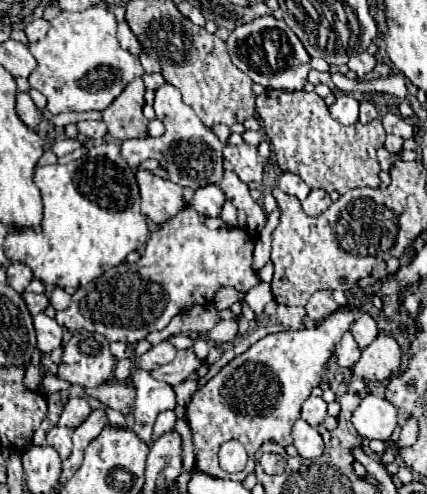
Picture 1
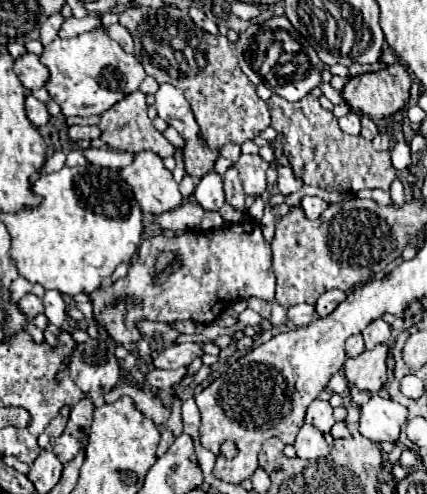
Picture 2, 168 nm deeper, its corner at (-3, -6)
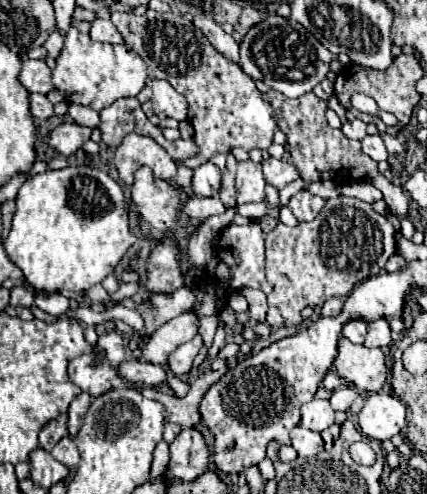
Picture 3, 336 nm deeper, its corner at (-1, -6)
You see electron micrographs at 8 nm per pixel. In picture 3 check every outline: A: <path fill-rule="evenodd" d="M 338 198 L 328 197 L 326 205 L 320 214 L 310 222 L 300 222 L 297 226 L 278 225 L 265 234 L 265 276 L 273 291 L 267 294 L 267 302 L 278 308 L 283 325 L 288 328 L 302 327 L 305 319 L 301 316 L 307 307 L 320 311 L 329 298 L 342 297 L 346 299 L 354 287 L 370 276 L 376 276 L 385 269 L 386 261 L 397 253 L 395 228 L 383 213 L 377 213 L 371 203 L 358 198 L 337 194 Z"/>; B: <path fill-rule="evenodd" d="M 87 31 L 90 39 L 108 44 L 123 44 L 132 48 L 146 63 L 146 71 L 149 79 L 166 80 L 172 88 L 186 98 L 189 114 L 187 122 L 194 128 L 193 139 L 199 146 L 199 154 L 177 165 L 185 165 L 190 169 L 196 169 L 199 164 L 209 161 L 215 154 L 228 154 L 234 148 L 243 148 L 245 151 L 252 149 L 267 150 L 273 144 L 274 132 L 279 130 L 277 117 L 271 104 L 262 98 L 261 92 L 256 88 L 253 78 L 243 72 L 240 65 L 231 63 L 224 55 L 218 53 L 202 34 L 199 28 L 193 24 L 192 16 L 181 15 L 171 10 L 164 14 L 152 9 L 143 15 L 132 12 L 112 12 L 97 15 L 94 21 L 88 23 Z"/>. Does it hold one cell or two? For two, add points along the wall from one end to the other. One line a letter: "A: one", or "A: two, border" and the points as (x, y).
A: one
B: two, border (109, 14), (111, 23), (124, 42)

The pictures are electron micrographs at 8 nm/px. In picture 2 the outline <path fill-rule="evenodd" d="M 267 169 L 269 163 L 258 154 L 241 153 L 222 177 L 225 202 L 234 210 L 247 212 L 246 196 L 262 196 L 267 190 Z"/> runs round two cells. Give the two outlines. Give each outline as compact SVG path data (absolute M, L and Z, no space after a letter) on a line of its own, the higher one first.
M241 153L234 165L246 195L260 197L266 192L268 162L258 154Z
M235 165L231 166L227 170L224 176L221 176L223 180L223 189L225 193L225 202L230 204L234 210L240 212L247 212L246 208L246 193L244 193L243 186L241 184L240 177L236 171Z

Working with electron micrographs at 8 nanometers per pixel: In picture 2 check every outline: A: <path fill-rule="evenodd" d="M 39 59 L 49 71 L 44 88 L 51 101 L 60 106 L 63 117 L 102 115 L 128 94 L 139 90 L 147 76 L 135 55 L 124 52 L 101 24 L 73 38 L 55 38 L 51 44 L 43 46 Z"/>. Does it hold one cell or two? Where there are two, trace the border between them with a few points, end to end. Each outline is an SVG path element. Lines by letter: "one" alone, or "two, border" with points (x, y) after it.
A: one

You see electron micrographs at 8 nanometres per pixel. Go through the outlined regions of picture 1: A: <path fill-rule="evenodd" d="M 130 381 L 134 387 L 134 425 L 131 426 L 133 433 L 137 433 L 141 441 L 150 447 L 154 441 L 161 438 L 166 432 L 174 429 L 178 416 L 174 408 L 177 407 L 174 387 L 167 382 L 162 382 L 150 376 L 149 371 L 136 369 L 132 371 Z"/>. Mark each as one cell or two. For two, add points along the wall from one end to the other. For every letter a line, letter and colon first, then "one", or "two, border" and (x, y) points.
A: two, border (173, 410), (165, 409), (155, 418), (151, 430), (153, 441)

